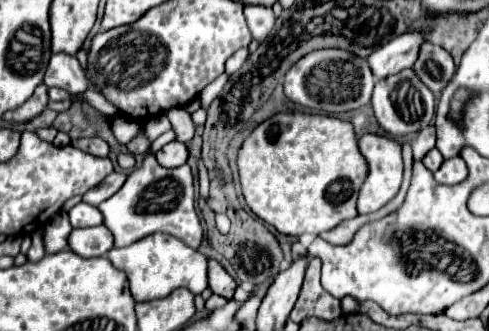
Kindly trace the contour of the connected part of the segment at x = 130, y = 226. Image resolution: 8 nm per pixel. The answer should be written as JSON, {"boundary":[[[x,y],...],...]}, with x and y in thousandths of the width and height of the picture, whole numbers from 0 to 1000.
{"boundary":[[[303,468],[290,505],[278,505],[270,529],[262,529],[249,571],[209,607],[200,631],[213,650],[213,680],[233,710],[233,746],[270,740],[274,728],[323,698],[356,710],[397,752],[405,752],[413,728],[413,686],[397,631],[397,559],[384,498],[335,511],[315,486],[315,468]]]}

